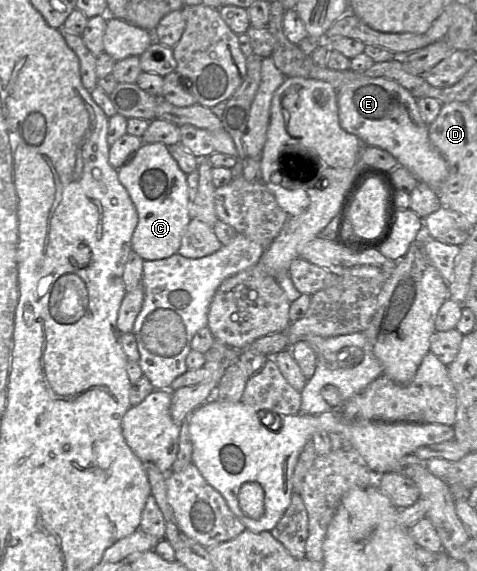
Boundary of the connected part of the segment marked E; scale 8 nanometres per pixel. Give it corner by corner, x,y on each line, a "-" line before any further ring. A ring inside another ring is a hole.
357,77
337,91
339,124
348,133
356,135
365,146
374,146
392,154
399,166
408,169
419,182
437,189
448,175
448,165
432,145
428,125
423,121
417,99
396,81
387,78

